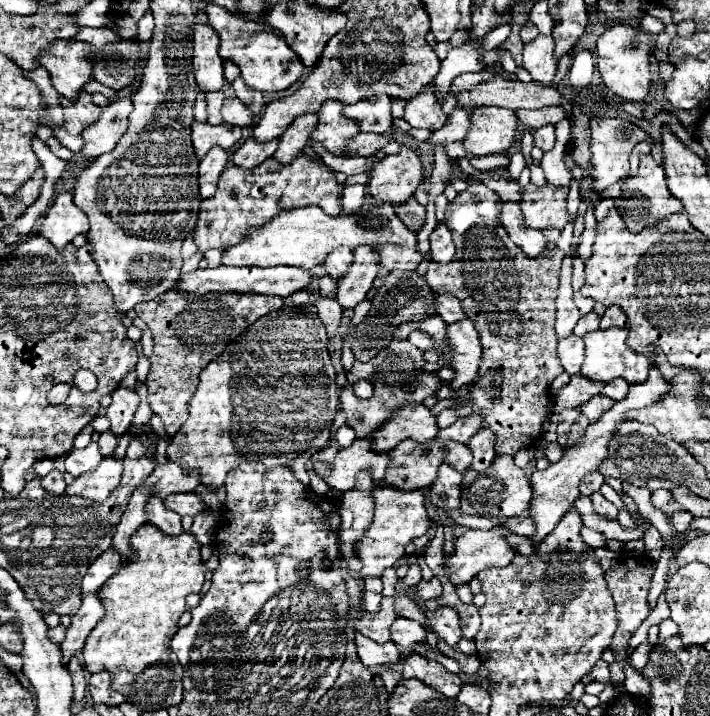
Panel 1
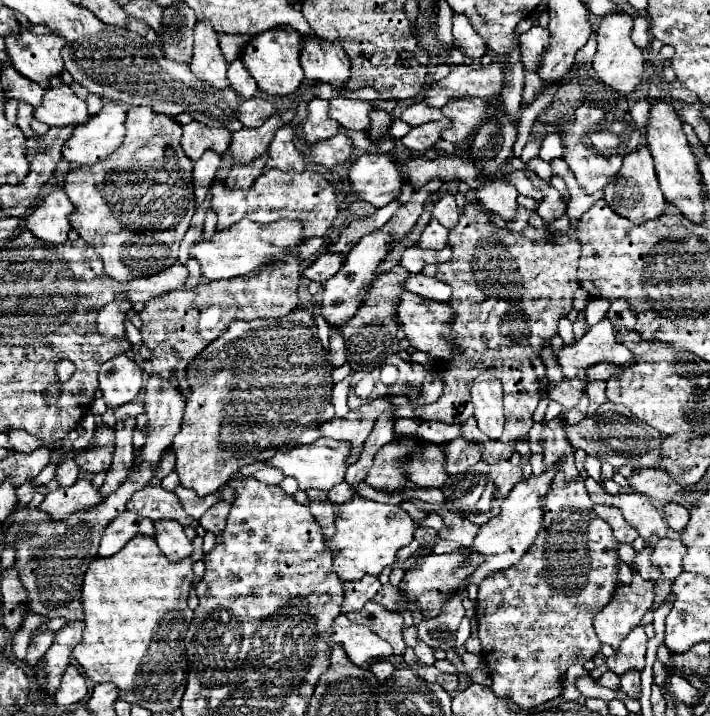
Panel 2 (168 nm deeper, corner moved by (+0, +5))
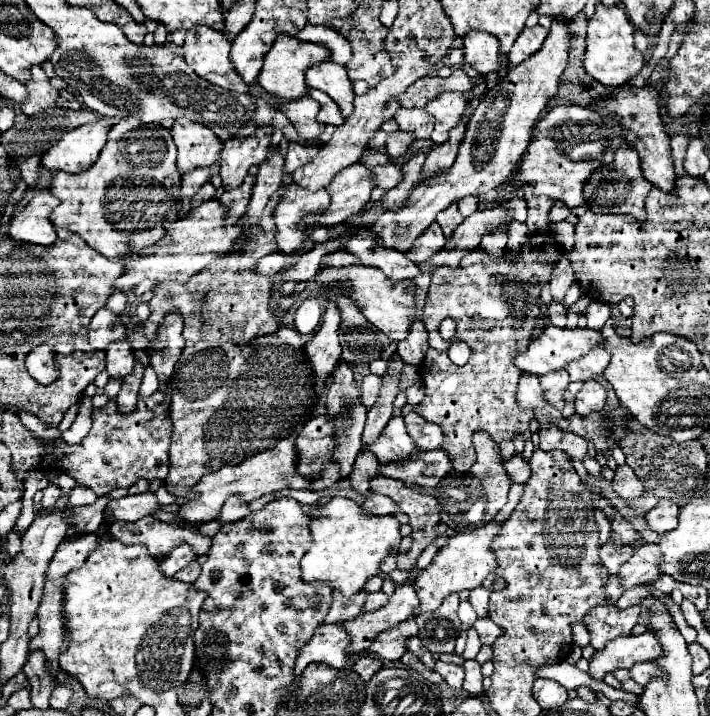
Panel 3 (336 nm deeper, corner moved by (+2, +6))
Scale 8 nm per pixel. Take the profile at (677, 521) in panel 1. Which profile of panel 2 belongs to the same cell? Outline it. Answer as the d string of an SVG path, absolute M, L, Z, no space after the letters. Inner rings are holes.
M670 502L664 506L664 520L668 522L670 528L684 530L684 526L688 524L688 508L684 508L682 504Z

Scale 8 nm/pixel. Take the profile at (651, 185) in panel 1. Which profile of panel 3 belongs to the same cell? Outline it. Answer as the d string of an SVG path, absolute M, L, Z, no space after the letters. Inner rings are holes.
M620 147L614 153L612 163L602 165L602 169L596 169L590 175L590 181L586 183L586 199L596 213L624 213L624 215L634 215L636 219L644 221L646 219L644 199L650 189L652 189L652 185L642 175L638 153L628 147Z

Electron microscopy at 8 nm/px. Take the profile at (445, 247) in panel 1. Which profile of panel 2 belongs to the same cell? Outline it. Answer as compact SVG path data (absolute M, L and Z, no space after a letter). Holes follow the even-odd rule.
M432 218L422 232L418 246L430 250L442 250L446 244L448 244L448 228L444 228L438 220Z

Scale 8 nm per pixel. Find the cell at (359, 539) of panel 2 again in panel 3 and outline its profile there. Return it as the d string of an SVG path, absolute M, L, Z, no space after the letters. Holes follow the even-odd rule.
M332 497L332 501L320 509L320 515L310 521L312 547L300 561L302 581L328 583L330 589L338 589L344 597L352 597L362 589L368 577L378 573L378 565L388 555L388 547L400 543L398 527L400 523L396 517L368 517L358 503Z

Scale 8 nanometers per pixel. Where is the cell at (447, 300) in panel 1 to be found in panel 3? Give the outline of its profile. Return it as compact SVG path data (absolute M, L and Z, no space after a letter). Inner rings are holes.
M367 232L361 237L351 237L341 248L346 249L360 260L361 265L378 267L382 269L390 279L402 281L402 279L414 279L420 269L412 261L404 257L404 253L394 251L390 247L384 247L376 241L375 236Z

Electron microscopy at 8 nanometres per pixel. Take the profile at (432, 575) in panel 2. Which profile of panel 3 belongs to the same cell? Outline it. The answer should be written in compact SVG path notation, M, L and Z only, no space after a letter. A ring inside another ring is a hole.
M404 583L394 591L390 601L372 613L360 613L352 621L344 621L342 629L350 633L350 655L368 651L374 637L394 625L412 617L412 611L418 607L418 597L412 583Z

